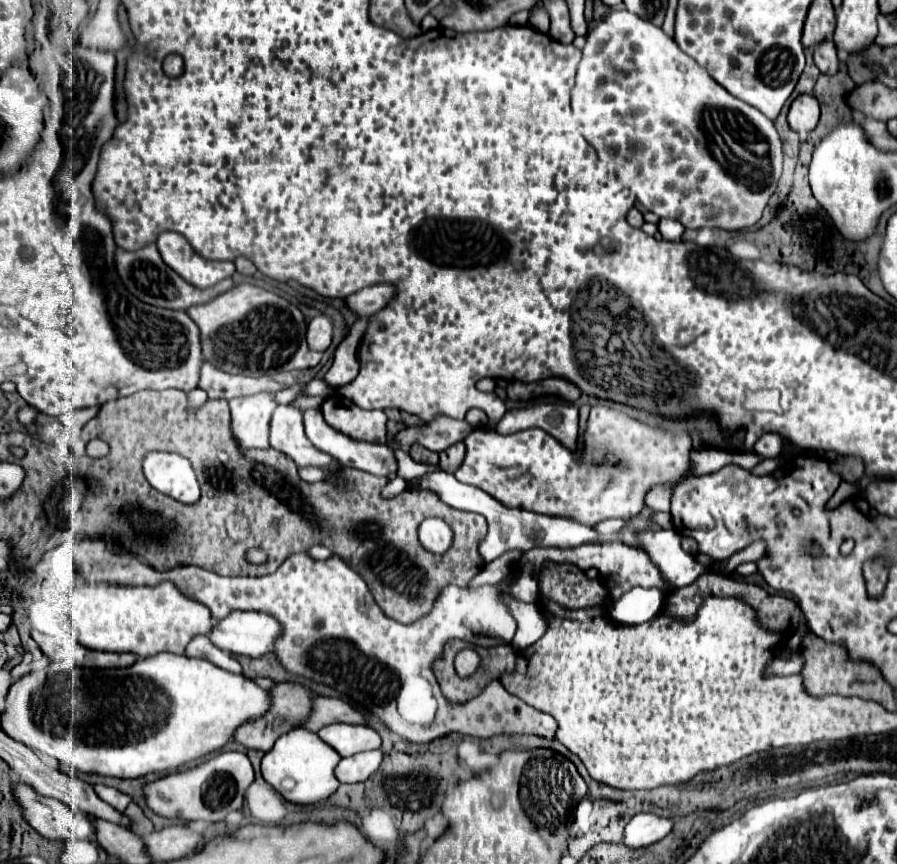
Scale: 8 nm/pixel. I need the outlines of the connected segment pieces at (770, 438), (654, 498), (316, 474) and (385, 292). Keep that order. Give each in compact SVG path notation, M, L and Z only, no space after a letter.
M767 433L755 443L755 453L761 457L779 457L783 453L783 439L777 433Z
M655 485L647 491L645 497L645 505L655 509L655 511L669 511L669 503L671 503L671 489L673 485Z
M305 467L305 469L299 469L299 477L307 483L315 483L315 481L321 481L325 477L325 471L317 469L317 467Z
M371 285L350 295L345 302L359 317L369 317L383 309L393 295L393 285Z

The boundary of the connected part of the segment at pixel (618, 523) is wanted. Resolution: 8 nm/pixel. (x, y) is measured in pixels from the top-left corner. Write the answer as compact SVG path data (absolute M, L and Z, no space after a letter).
M607 519L607 521L601 521L599 525L595 525L595 529L599 529L599 535L613 535L613 533L621 531L623 525L625 525L623 519Z

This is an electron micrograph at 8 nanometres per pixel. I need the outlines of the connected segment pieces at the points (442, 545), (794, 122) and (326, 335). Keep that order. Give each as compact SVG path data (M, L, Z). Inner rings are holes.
M433 517L425 519L419 527L419 543L427 551L435 555L443 555L453 543L453 531L445 521L439 521Z
M799 95L789 109L787 115L789 127L793 131L797 131L799 135L809 133L811 129L815 129L817 121L819 121L819 103L813 95Z
M317 315L307 325L307 341L313 345L313 351L325 351L329 347L333 325L327 315Z

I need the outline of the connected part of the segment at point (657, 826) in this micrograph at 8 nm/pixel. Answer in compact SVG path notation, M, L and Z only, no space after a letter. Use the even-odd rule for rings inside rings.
M639 813L635 815L629 825L625 827L625 837L623 843L627 847L647 847L665 835L669 835L673 829L673 819L665 819L653 813Z

